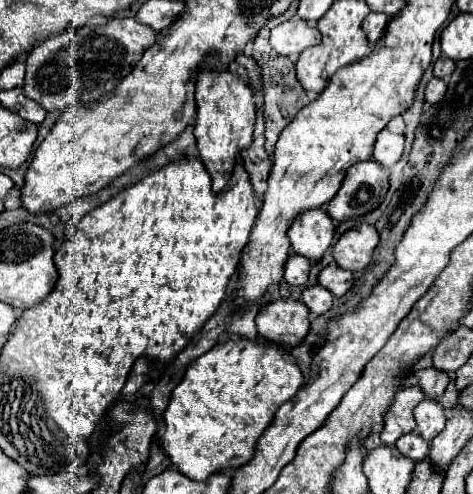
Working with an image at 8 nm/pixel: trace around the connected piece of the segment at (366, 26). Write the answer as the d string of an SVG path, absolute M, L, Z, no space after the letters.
M370 13L364 23L362 23L362 29L368 37L368 41L374 45L382 35L384 35L384 29L388 25L388 17L384 13Z

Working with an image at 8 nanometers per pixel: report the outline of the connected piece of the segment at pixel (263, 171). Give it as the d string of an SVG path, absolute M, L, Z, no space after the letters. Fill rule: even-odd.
M256 115L256 129L254 129L254 143L250 149L242 151L242 163L244 169L250 175L252 187L256 197L262 201L266 187L268 187L268 173L270 173L270 155L264 149L264 119L262 115Z

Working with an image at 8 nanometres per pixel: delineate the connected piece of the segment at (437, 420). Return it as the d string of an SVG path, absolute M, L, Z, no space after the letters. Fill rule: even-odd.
M428 399L418 403L414 417L416 417L418 435L424 441L432 441L444 429L444 423L446 423L446 415L444 415L442 405L438 401L428 401Z

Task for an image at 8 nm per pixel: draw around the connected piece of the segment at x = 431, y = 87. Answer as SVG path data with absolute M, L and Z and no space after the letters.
M432 77L430 83L426 85L426 101L430 105L436 105L436 103L440 103L444 99L444 93L446 93L446 83L436 79L436 77Z

